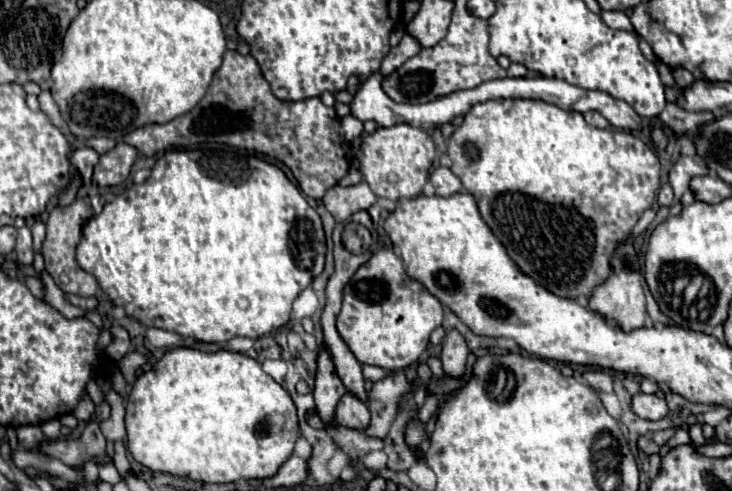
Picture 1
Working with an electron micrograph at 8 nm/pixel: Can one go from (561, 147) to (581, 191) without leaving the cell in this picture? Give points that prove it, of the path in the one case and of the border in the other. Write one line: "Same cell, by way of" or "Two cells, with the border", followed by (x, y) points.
Same cell, by way of (568, 175)

